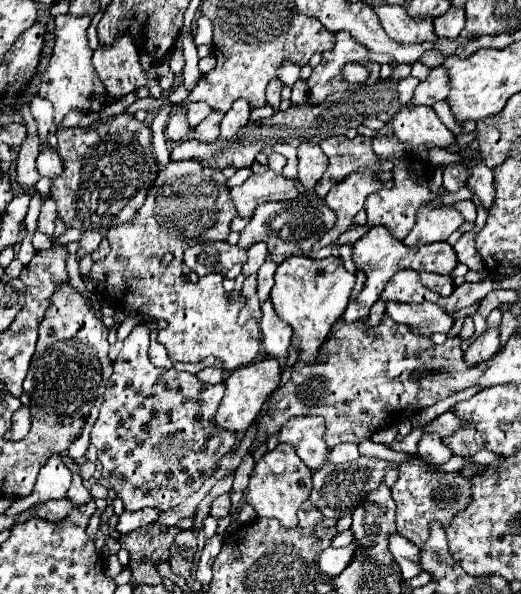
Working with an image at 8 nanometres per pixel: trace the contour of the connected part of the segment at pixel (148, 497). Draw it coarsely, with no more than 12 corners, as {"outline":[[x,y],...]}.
{"outline":[[139,323],[91,429],[125,509],[167,511],[237,441],[225,383],[149,363]]}

